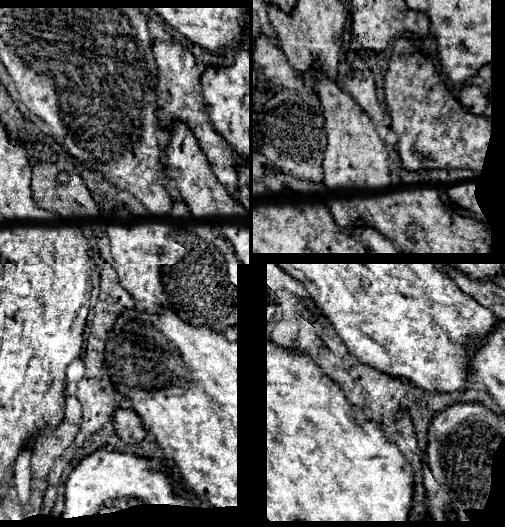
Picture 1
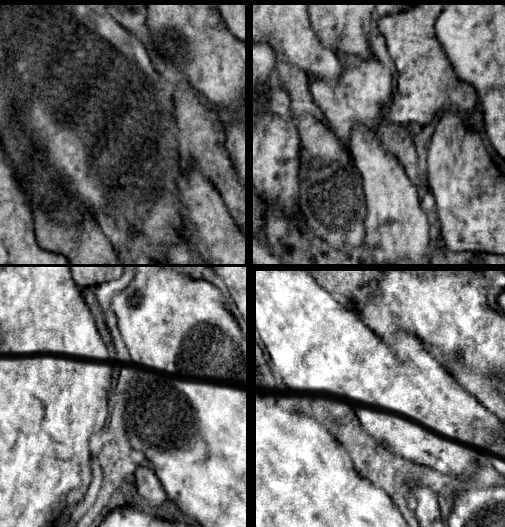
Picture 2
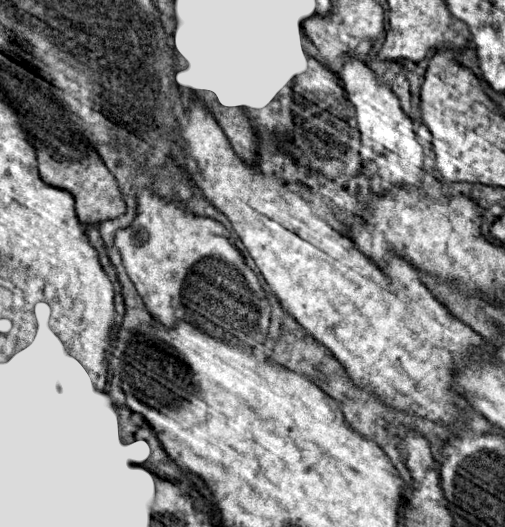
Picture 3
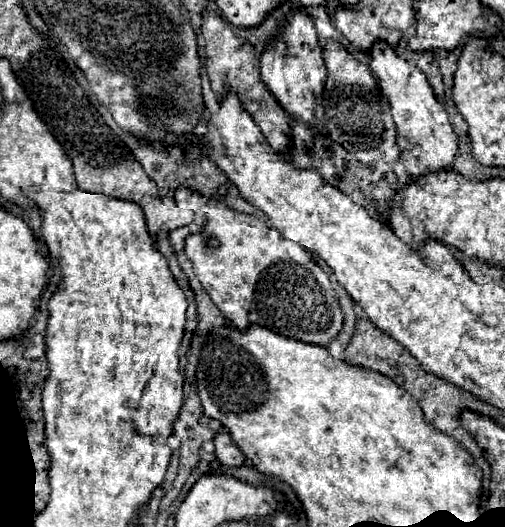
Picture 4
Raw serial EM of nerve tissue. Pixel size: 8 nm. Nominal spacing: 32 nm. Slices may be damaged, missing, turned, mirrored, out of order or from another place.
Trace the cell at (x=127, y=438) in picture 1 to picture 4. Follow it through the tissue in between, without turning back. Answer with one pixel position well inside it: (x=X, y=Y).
(x=230, y=455)

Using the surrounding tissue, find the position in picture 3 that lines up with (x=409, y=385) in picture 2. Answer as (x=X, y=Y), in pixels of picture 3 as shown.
(x=405, y=313)

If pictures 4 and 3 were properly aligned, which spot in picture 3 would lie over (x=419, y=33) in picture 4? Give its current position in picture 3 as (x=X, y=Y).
(x=388, y=43)

